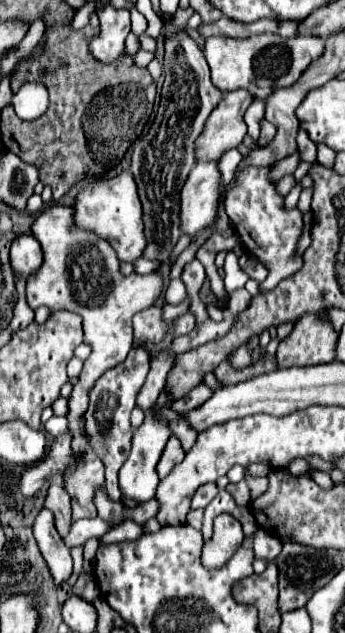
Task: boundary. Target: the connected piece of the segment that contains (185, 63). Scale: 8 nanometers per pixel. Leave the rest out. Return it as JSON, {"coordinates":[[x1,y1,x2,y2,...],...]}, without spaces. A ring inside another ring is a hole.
{"coordinates":[[164,16,162,20,168,28,162,100,148,134,132,144,130,166,142,202,146,234,146,248,142,258,146,260,170,258,172,248,180,238,180,190,188,178,188,172,196,164,196,140,204,132,204,124,210,112,222,100,222,90,212,84,210,70,202,58,200,46,186,32,174,26,172,16]]}

